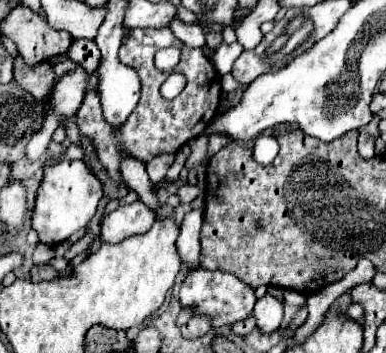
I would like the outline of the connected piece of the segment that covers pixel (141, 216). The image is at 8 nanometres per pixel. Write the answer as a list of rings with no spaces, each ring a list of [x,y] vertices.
[[[135,201],[131,205],[121,205],[119,209],[115,209],[105,217],[101,239],[107,243],[121,243],[127,237],[149,231],[153,221],[155,215],[141,201]]]

